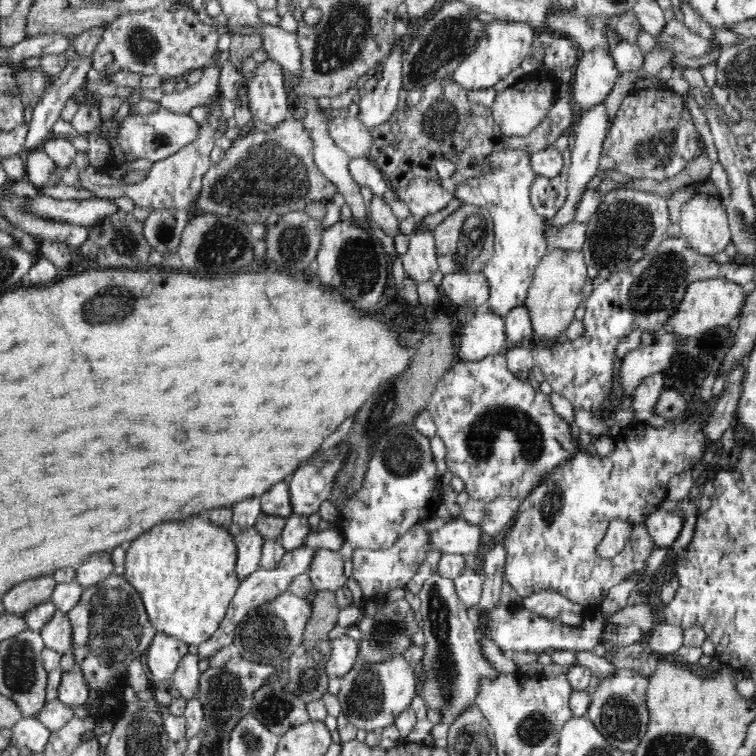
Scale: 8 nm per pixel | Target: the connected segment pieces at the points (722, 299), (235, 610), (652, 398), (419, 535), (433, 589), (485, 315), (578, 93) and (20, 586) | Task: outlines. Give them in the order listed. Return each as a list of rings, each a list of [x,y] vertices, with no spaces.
[[[723,278],[697,280],[687,286],[678,308],[663,322],[663,328],[678,336],[679,339],[688,336],[700,336],[702,333],[716,327],[723,327],[741,314],[740,306],[745,294],[741,285]]]
[[[302,544],[302,546],[295,548],[295,550],[287,551],[275,569],[265,570],[259,568],[256,572],[248,575],[238,585],[228,605],[225,617],[222,619],[222,622],[220,622],[216,632],[214,632],[208,640],[202,641],[202,644],[197,645],[197,656],[200,660],[214,656],[218,650],[230,647],[232,640],[234,640],[234,630],[236,630],[236,626],[244,620],[244,616],[248,614],[248,611],[254,610],[254,608],[258,608],[261,604],[282,594],[282,592],[290,588],[291,582],[298,575],[303,573],[307,574],[310,570],[310,566],[312,566],[312,560],[314,560],[316,552],[320,552],[320,549],[308,548],[308,546]]]
[[[663,373],[650,375],[636,388],[630,410],[634,410],[636,422],[642,422],[647,426],[661,428],[668,422],[660,414],[655,413],[656,403],[660,398],[664,386]]]
[[[421,523],[415,524],[387,550],[353,550],[353,578],[364,598],[388,593],[395,588],[405,589],[406,583],[417,573],[429,554],[430,534]]]
[[[434,573],[424,581],[417,595],[421,602],[420,625],[426,640],[424,658],[417,667],[417,671],[424,672],[424,684],[421,685],[423,687],[418,687],[418,691],[425,705],[442,715],[440,722],[430,731],[434,738],[433,746],[447,748],[449,728],[455,718],[466,710],[476,709],[481,684],[486,679],[497,679],[502,672],[498,672],[485,657],[477,623],[468,614],[469,609],[458,599],[453,580]]]
[[[486,305],[480,306],[473,317],[465,323],[461,340],[456,352],[456,359],[464,363],[473,363],[482,360],[485,356],[494,356],[506,350],[506,331],[504,318],[490,311]]]
[[[597,45],[592,52],[582,53],[576,65],[573,90],[569,92],[572,122],[565,131],[569,138],[575,135],[581,116],[589,111],[589,108],[604,103],[618,82],[620,75],[612,55],[602,49],[601,45]]]
[[[41,576],[15,584],[3,596],[5,611],[22,616],[31,608],[51,598],[57,582],[52,576]]]

